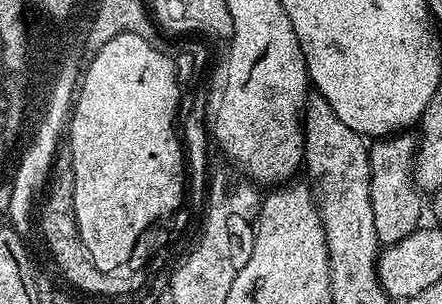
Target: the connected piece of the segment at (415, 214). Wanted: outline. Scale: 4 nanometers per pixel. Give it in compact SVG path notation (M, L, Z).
M409 132L382 136L369 146L369 195L375 215L375 232L381 244L392 244L411 236L421 218L422 195L413 180L413 163L417 157L418 139Z

